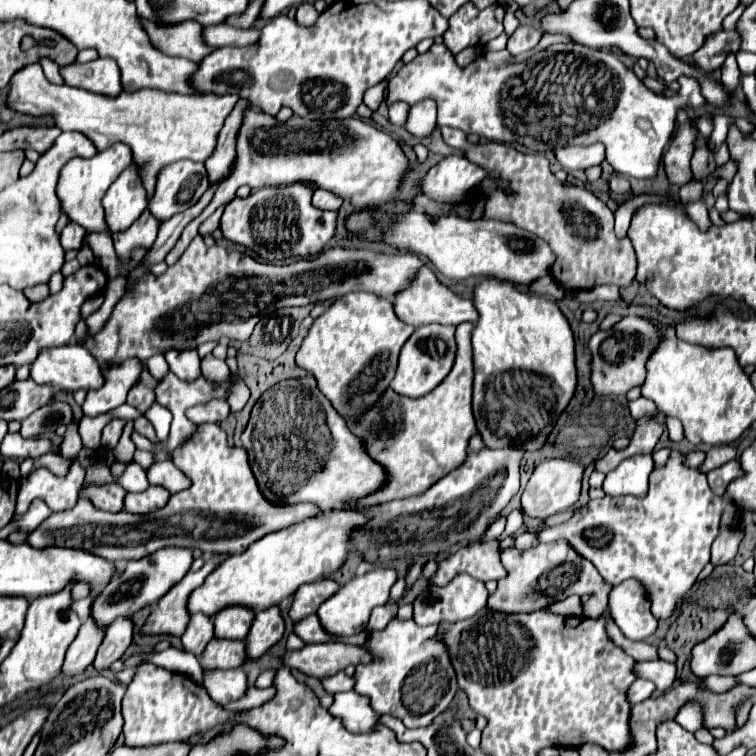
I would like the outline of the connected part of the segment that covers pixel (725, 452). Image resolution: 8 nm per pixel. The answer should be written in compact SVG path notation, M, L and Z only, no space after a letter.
M716 445L716 447L712 447L712 449L708 451L706 461L704 461L704 465L700 467L700 471L706 473L706 471L710 471L710 469L722 467L724 463L728 463L728 461L732 461L732 459L736 459L736 457L738 457L738 453L736 453L736 447L734 447L734 445Z

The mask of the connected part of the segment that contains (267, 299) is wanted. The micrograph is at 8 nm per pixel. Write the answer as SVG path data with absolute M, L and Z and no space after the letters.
M198 235L164 275L148 275L140 279L136 289L118 301L106 327L94 335L96 347L92 349L92 355L100 363L120 361L126 357L146 361L156 353L166 353L168 349L196 349L200 343L218 341L222 337L244 341L252 335L254 325L278 307L302 307L316 301L334 299L336 295L350 291L368 291L384 299L392 299L396 291L402 291L410 283L418 267L422 267L422 261L412 253L384 255L368 249L344 247L332 247L314 259L300 259L292 265L270 265L260 263L242 251L228 251L218 245L206 247L204 239Z

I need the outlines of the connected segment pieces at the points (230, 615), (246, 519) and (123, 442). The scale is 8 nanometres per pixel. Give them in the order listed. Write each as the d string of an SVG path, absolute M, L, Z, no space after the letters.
M228 607L228 611L220 611L214 619L214 635L218 639L246 639L252 621L252 611L244 611L244 607Z
M204 423L200 429L200 435L196 435L192 443L180 447L180 451L172 457L180 471L188 475L192 485L174 493L166 507L146 515L134 515L126 509L110 513L78 499L74 509L52 513L40 527L36 527L28 535L28 543L38 549L50 545L86 547L88 551L104 555L104 559L114 563L122 559L140 559L164 547L190 547L204 553L238 555L264 535L322 513L314 503L280 505L266 499L248 463L248 451L244 447L230 447L226 443L226 433L216 423Z
M130 419L130 421L126 421L126 425L124 425L124 429L122 429L122 437L120 437L114 450L115 458L119 462L127 463L133 459L136 447L134 447L134 443L132 443L132 431L134 431L134 421Z

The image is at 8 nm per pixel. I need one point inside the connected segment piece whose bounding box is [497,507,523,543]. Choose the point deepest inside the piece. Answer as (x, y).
(515, 519)

